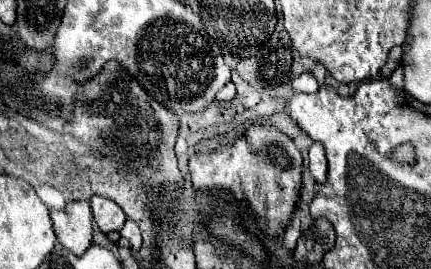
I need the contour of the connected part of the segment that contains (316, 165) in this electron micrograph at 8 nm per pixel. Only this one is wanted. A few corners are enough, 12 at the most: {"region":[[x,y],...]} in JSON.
{"region":[[321,143],[309,149],[309,169],[319,185],[327,181],[327,157]]}

